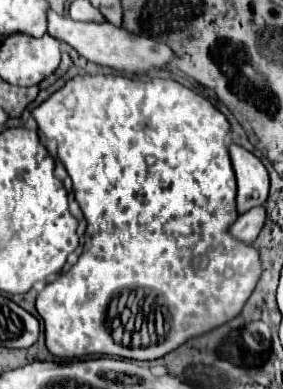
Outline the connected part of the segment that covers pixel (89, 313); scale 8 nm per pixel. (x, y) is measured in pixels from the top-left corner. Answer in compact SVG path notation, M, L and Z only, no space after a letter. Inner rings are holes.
M75 76L73 80L69 80L65 84L65 88L61 88L53 96L49 96L49 100L45 100L41 106L37 106L33 118L37 120L39 130L47 138L57 140L59 158L61 158L67 174L73 180L75 200L81 206L83 216L87 220L85 244L83 244L83 252L81 252L77 264L71 266L69 272L59 274L57 280L49 282L43 288L43 292L37 296L35 306L37 306L39 316L43 318L45 346L53 356L81 358L81 356L89 356L89 354L109 354L109 356L121 356L121 358L131 358L131 360L157 360L157 358L177 350L187 340L191 340L199 334L207 334L207 330L215 330L215 326L221 326L223 322L229 322L231 318L239 316L239 312L243 310L247 298L255 290L257 280L261 276L261 258L259 258L259 252L251 244L243 244L241 240L237 240L229 234L231 224L239 216L237 208L235 208L235 174L233 174L233 166L229 162L229 152L227 152L227 144L225 144L225 134L229 134L229 122L209 100L205 100L203 96L191 92L189 88L185 88L173 80L153 78L153 80L143 82L143 80L127 78L127 76ZM125 288L129 288L129 290L149 288L155 292L155 296L161 298L163 306L167 306L167 310L171 314L171 330L167 332L167 338L159 346L134 348L113 342L109 330L105 328L107 306L113 300L113 296Z

